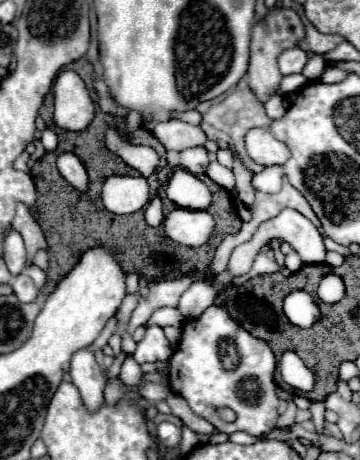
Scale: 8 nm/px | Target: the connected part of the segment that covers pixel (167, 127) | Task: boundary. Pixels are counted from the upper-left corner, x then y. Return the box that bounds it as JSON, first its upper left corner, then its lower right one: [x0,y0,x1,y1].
[153,120,207,152]

